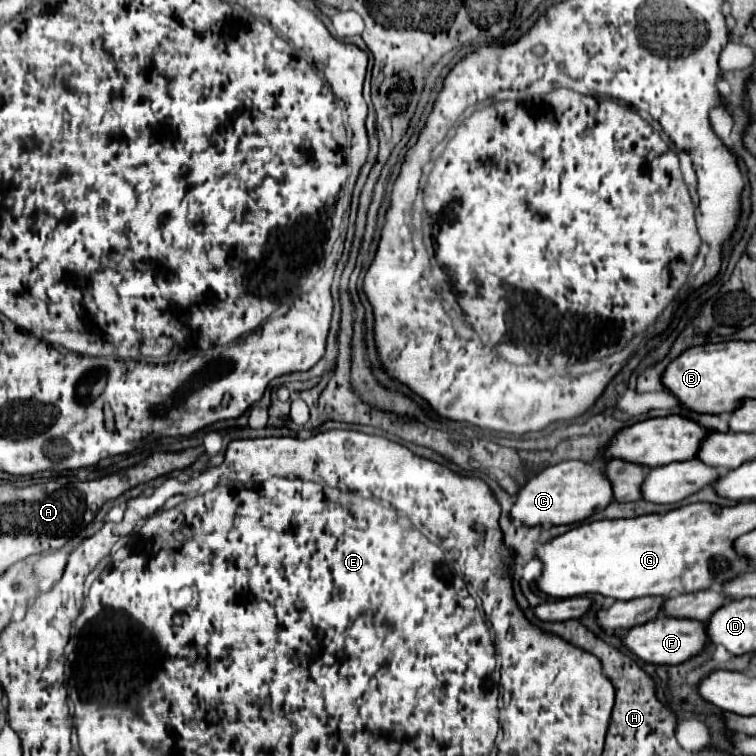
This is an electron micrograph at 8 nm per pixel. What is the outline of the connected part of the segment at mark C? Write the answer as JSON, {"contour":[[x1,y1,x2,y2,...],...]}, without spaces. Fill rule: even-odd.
{"contour":[[565,460,555,466,545,468,541,474,531,478,527,486,519,492,511,518,521,524,575,524,583,522,595,512,605,510,613,502,613,488,605,480,605,472,593,464,581,460]]}

